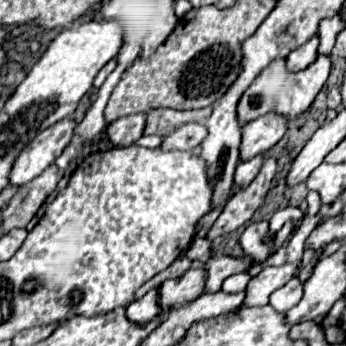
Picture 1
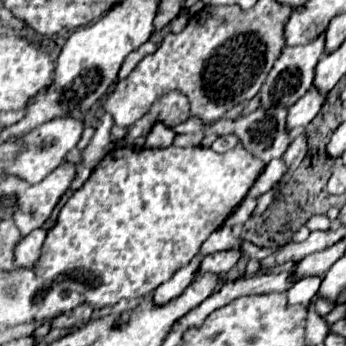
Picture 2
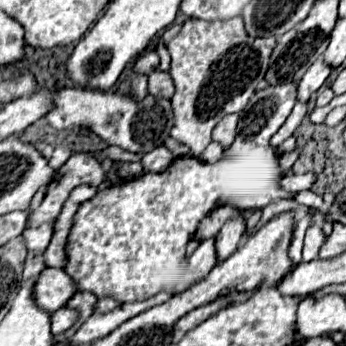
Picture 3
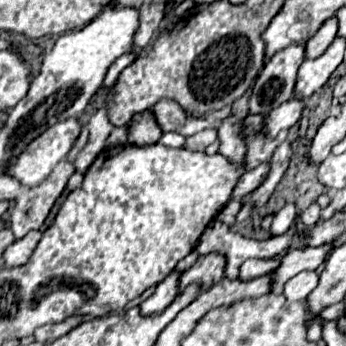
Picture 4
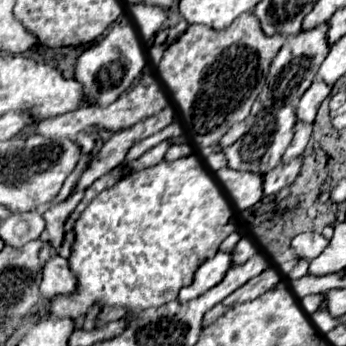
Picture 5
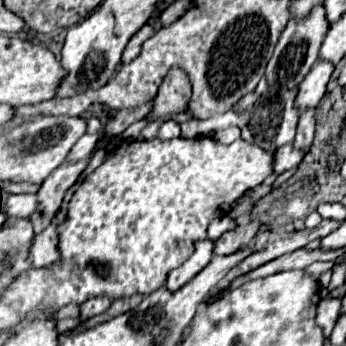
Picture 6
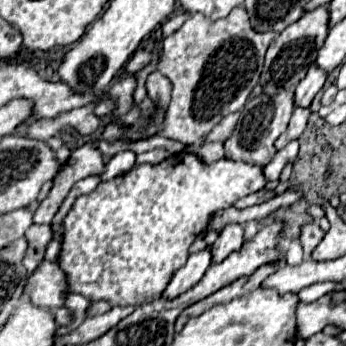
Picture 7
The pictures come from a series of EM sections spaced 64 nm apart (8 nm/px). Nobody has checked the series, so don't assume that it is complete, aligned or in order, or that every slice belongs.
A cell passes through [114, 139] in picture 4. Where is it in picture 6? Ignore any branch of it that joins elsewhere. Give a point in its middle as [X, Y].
[174, 97]

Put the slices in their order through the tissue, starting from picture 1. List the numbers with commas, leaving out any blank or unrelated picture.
1, 4, 2, 6, 5, 7, 3

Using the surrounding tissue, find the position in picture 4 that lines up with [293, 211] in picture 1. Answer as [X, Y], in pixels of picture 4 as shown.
[308, 198]

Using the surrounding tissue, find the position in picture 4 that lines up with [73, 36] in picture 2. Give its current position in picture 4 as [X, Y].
[58, 45]

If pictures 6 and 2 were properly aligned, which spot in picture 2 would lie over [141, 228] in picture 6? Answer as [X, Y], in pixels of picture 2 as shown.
[135, 247]

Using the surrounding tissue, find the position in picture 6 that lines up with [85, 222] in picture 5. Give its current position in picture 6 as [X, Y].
[84, 196]

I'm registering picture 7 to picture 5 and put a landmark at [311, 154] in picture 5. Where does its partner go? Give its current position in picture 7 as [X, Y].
[306, 144]

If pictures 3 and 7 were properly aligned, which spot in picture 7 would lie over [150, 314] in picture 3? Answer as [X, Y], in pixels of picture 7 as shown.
[147, 313]

